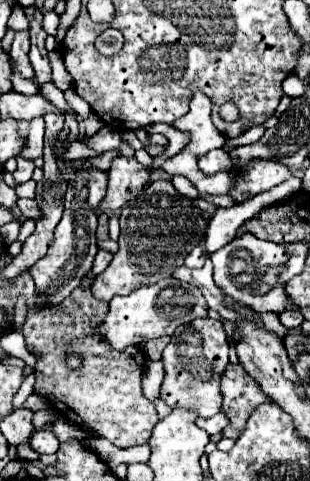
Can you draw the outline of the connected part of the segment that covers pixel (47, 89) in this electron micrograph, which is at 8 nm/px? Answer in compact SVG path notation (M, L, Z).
M52 82L40 86L40 94L44 94L52 104L56 104L56 106L58 106L60 110L64 110L66 114L74 114L74 110L66 104L66 100L64 100L64 96L62 96L62 90L58 90Z

